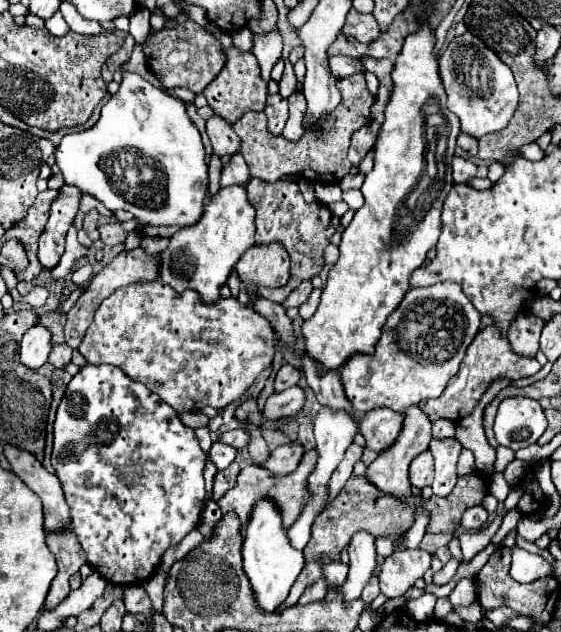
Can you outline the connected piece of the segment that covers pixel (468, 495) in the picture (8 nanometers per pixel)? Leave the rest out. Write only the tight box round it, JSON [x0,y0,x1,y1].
[424,472,488,534]

